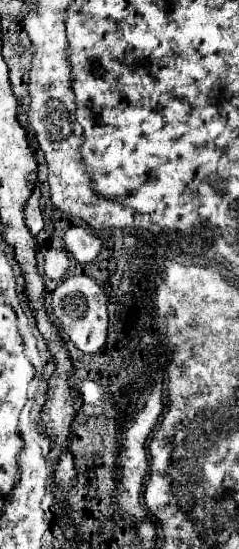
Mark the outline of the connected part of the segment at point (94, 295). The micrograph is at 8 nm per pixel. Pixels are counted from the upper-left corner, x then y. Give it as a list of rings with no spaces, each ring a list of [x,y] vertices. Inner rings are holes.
[[[87,275],[67,277],[55,291],[51,299],[53,315],[57,317],[61,329],[69,335],[75,347],[87,355],[97,353],[107,339],[107,295],[105,291]]]

